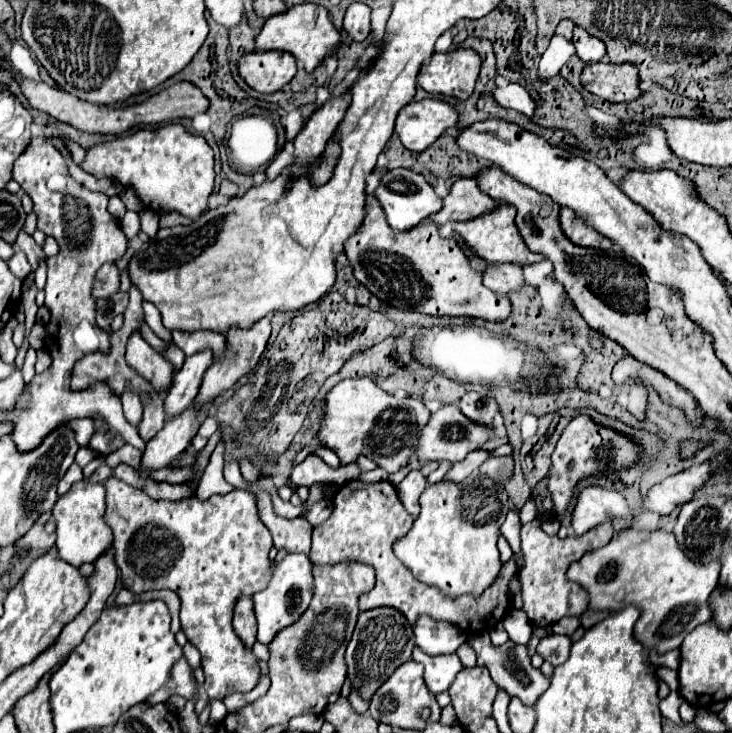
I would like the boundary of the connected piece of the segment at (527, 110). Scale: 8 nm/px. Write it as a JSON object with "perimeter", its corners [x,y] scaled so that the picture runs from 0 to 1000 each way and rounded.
{"perimeter":[[[695,115],[690,120],[676,120],[673,123],[673,131],[676,131],[676,136],[684,145],[709,150],[709,153],[714,153],[723,161],[734,150],[734,139],[725,134],[725,128],[712,115]]]}

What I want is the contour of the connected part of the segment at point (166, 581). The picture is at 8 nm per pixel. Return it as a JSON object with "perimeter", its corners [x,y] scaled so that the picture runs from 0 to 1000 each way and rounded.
{"perimeter":[[[157,649],[143,655],[141,663],[146,668],[143,709],[157,731],[157,764],[165,778],[168,799],[184,810],[231,802],[247,813],[247,857],[258,876],[266,879],[275,889],[275,909],[280,917],[277,941],[286,947],[286,952],[307,952],[313,941],[343,941],[354,928],[351,898],[318,862],[316,846],[324,819],[329,813],[346,813],[348,808],[357,808],[367,797],[373,780],[373,769],[367,764],[373,731],[365,718],[354,712],[348,677],[343,677],[337,668],[316,668],[313,674],[294,674],[280,685],[266,677],[236,685],[209,682],[195,668],[187,668]]]}

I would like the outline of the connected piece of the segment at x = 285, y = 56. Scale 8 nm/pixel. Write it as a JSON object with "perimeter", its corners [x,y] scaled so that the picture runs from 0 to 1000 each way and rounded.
{"perimeter":[[[343,71],[327,82],[327,101],[351,126],[384,123],[406,101],[406,85],[395,71]]]}

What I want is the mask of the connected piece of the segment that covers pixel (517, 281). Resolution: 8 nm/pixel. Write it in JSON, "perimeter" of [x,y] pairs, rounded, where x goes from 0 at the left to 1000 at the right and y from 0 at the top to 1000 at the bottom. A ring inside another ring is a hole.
{"perimeter":[[[646,352],[646,360],[660,366],[663,368],[663,377],[660,377],[660,385],[665,393],[687,401],[687,404],[695,404],[698,398],[709,398],[714,390],[717,390],[717,382],[714,382],[714,366],[709,360],[665,360],[663,355],[649,355]]]}

